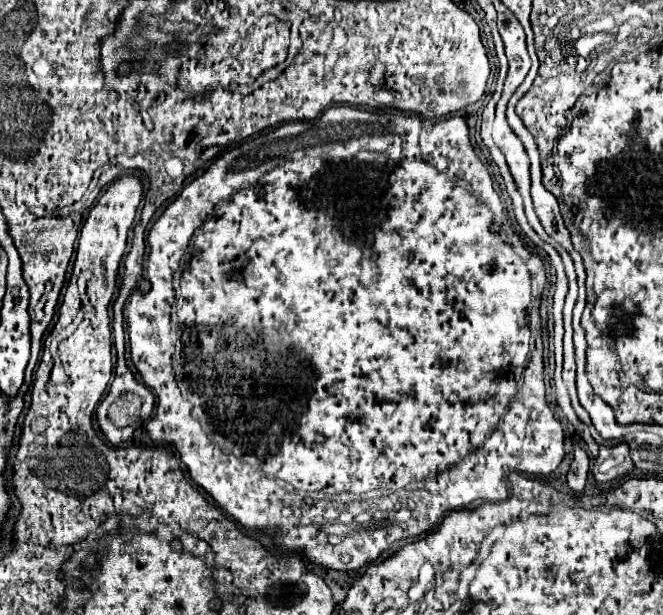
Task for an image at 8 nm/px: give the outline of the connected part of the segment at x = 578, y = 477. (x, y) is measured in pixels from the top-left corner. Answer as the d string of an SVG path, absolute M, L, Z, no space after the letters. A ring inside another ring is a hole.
M576 447L574 449L574 461L570 465L570 471L568 471L568 487L572 491L582 491L584 485L586 485L586 479L588 479L588 467L590 467L590 457L588 453L582 449L582 447Z

